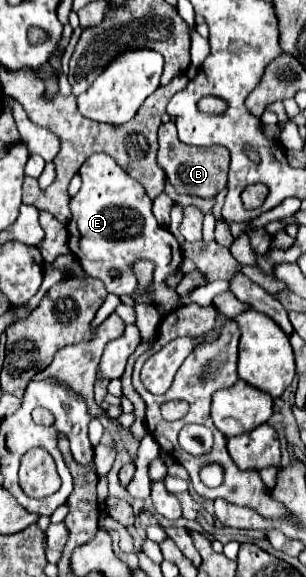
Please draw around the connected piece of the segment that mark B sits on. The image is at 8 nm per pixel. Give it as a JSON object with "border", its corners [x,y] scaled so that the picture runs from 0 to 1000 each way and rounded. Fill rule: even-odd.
{"border":[[[542,211],[516,225],[516,288],[542,298],[549,315],[569,322],[582,336],[614,336],[614,340],[647,340],[647,343],[699,343],[719,329],[739,326],[739,305],[745,305],[745,284],[752,284],[752,267],[725,253],[680,253],[680,256],[647,256],[647,253],[614,253],[588,246],[569,236],[569,211]]]}

